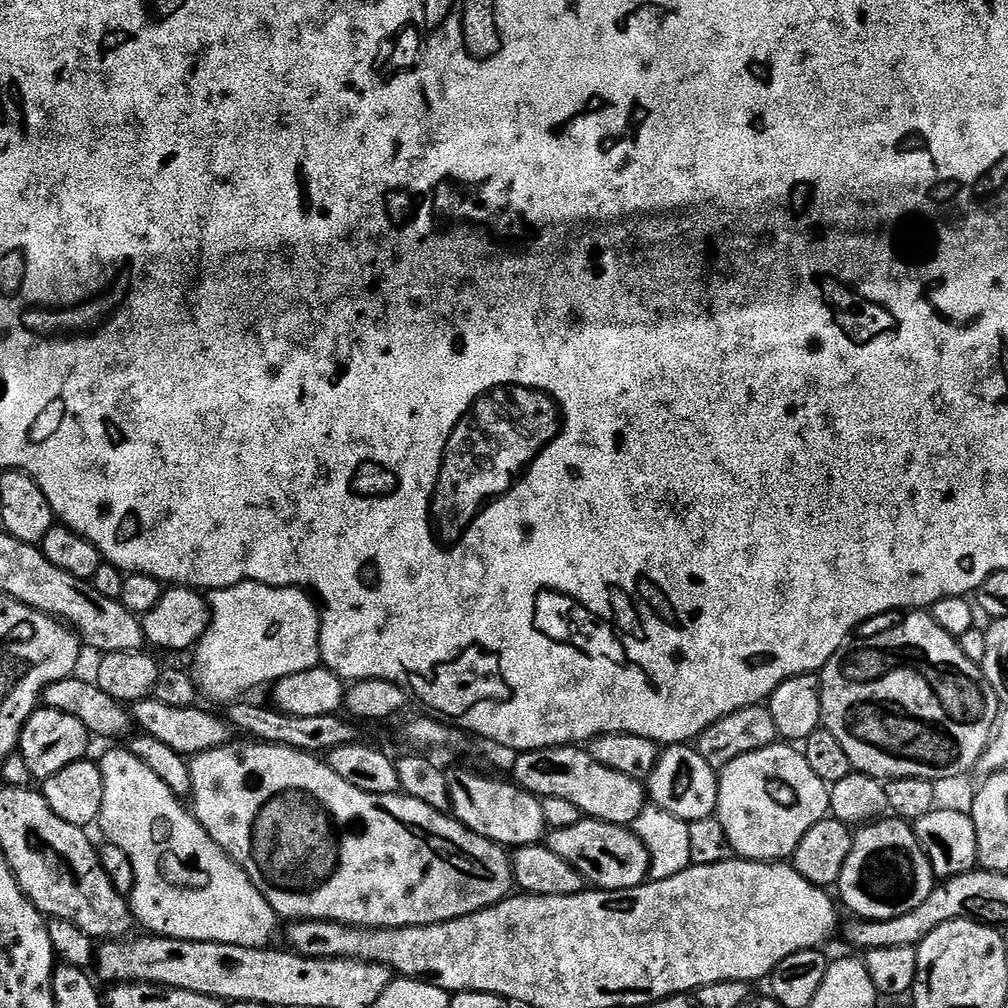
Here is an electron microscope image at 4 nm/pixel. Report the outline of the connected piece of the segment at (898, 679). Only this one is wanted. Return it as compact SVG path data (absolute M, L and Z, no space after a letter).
M912 610L905 616L908 617L901 624L896 624L893 628L878 633L877 636L866 637L861 644L854 645L852 649L850 649L851 647L839 648L824 663L824 667L819 673L820 693L822 694L822 724L823 727L830 730L830 734L834 734L834 738L838 738L838 742L842 742L853 769L861 772L864 776L872 776L881 782L898 778L922 778L933 782L952 780L955 776L966 775L968 771L971 773L975 769L976 763L982 758L988 740L992 737L992 729L996 726L996 719L1000 717L1002 700L990 686L987 678L984 677L983 667L970 662L970 658L966 658L966 654L962 654L959 639L948 634L927 611Z

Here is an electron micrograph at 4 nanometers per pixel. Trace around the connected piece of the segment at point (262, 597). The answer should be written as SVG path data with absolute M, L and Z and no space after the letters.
M248 580L229 588L217 588L210 596L208 629L194 649L196 668L194 676L198 688L222 706L241 699L251 688L271 685L290 674L310 670L321 663L320 612L313 597L298 588L271 588L269 584L256 584Z

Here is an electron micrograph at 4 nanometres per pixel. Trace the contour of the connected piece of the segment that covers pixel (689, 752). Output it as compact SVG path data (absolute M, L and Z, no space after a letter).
M669 744L661 751L660 760L646 781L651 803L687 822L712 820L718 806L720 778L717 769L702 758L699 747L688 744Z

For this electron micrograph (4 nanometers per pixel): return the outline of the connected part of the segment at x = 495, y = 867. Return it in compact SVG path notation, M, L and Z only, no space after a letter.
M233 742L224 744L221 748L214 750L206 750L202 754L191 757L188 769L190 770L190 782L192 783L192 791L190 793L190 811L196 820L204 827L206 834L210 834L210 838L214 838L214 842L218 842L218 846L222 851L228 853L254 882L254 886L260 889L260 893L266 898L266 902L270 902L270 906L275 910L277 917L284 922L295 922L297 920L329 920L335 924L347 924L353 928L409 928L410 926L426 926L427 924L441 924L447 920L457 920L459 916L465 916L471 912L481 912L484 908L490 908L494 904L499 904L513 891L514 881L512 879L512 865L510 856L501 845L490 842L486 838L482 838L478 834L474 834L468 827L451 815L434 810L430 806L426 806L426 802L418 802L412 796L403 794L370 794L365 790L358 790L356 786L352 786L350 782L346 782L344 778L340 778L338 774L323 760L319 755L311 752L302 752L296 748L288 748L282 744L270 744L263 742L248 742L250 744L239 744Z

